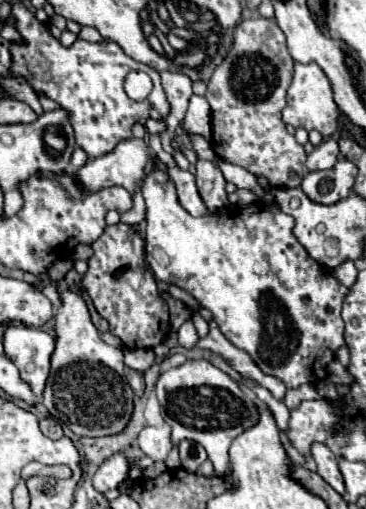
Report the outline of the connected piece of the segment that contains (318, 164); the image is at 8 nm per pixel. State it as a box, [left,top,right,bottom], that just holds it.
[307,139,339,171]

